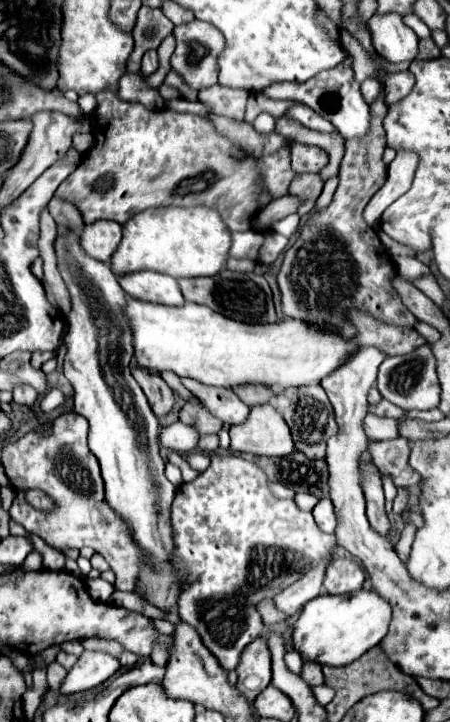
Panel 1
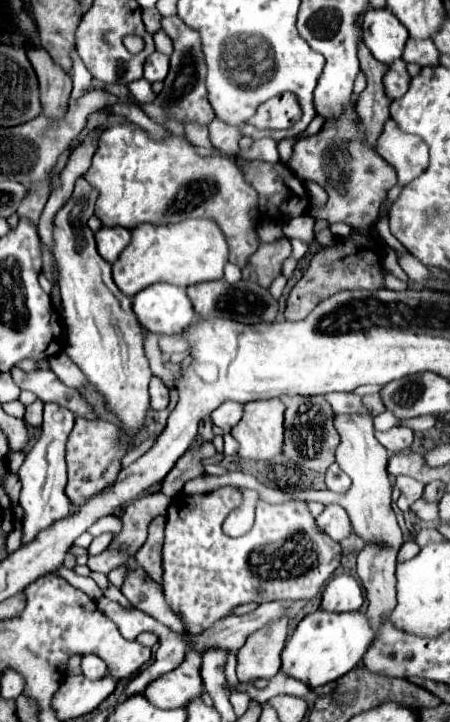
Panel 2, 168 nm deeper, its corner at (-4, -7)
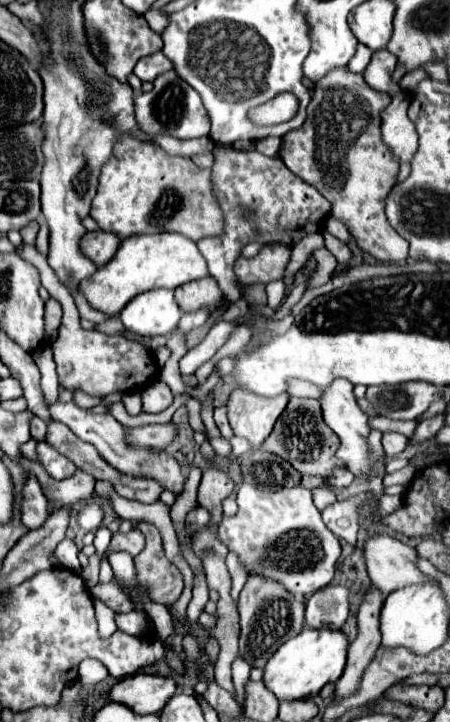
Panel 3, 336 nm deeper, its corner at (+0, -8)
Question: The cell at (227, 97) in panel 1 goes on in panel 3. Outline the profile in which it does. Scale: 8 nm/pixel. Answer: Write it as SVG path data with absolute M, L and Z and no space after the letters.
M214 145L214 189L218 203L226 215L226 235L198 241L208 263L210 275L218 281L226 299L238 301L240 291L232 271L240 251L252 243L286 243L296 245L304 235L320 231L330 213L330 203L306 181L296 177L280 157L266 157L258 151L236 151L232 147Z

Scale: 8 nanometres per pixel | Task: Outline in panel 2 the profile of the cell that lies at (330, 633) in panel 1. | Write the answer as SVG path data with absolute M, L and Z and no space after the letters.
M316 610L298 624L294 634L286 642L286 648L280 654L280 660L282 660L280 670L286 676L304 682L308 688L324 686L348 674L364 658L372 642L372 636L374 636L372 628L362 612L328 614L328 612Z

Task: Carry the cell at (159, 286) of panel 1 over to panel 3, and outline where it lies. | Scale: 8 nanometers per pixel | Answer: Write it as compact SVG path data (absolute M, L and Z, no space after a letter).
M150 289L136 295L120 313L128 331L138 335L170 335L182 317L172 289Z

